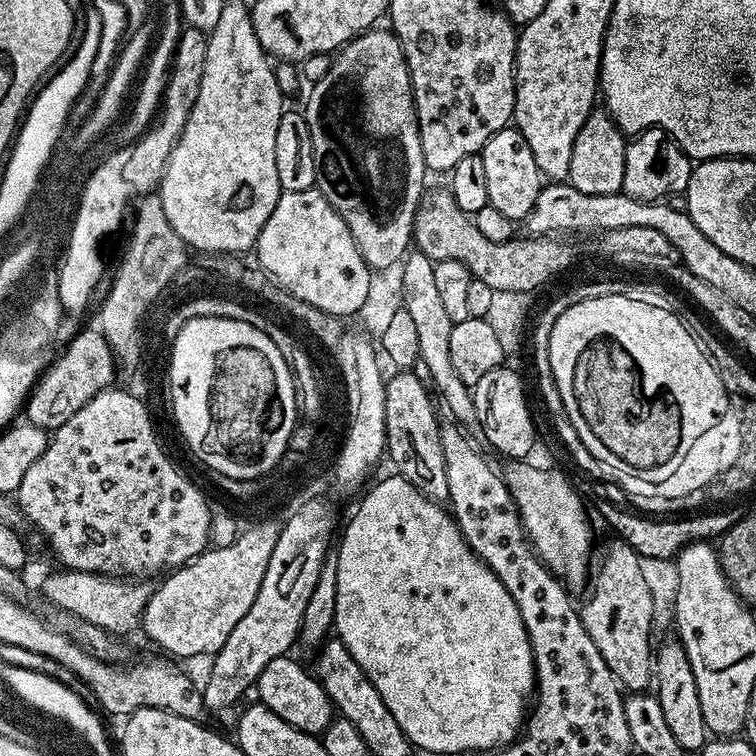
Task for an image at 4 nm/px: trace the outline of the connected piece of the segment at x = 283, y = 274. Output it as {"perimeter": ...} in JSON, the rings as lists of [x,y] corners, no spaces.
{"perimeter":[[[317,187],[281,192],[274,214],[266,218],[266,226],[256,239],[254,255],[287,292],[331,316],[355,317],[374,279],[346,222]]]}

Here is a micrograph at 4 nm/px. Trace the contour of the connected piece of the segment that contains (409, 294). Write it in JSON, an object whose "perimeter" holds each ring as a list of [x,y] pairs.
{"perimeter":[[[415,250],[409,251],[402,261],[405,268],[402,277],[403,308],[410,314],[414,322],[414,330],[418,334],[419,363],[428,367],[427,379],[433,389],[436,387],[440,391],[449,414],[457,420],[453,421],[461,429],[475,429],[477,423],[472,388],[466,382],[462,382],[462,378],[458,378],[458,370],[454,370],[454,362],[450,362],[450,330],[453,323],[442,307],[442,301],[434,283],[435,263],[430,258],[426,258],[426,254]]]}

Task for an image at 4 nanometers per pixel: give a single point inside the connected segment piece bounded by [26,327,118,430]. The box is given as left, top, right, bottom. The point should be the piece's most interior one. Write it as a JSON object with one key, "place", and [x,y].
{"place":[86,366]}

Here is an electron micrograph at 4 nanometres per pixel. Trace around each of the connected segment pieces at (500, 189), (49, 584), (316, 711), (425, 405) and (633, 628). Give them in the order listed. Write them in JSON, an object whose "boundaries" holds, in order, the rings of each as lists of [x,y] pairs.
{"boundaries":[[[[509,126],[498,130],[487,142],[483,152],[479,153],[482,158],[482,166],[486,166],[486,194],[488,202],[494,206],[494,210],[506,214],[513,222],[527,221],[528,215],[534,210],[538,202],[538,194],[542,187],[542,177],[538,170],[538,162],[534,162],[534,154],[526,142],[526,138],[515,126]]],[[[58,569],[42,582],[43,596],[54,605],[70,613],[71,617],[97,625],[115,636],[139,629],[143,621],[146,602],[149,601],[153,585],[146,580],[132,581],[101,576],[99,573]]],[[[291,655],[279,656],[274,658],[274,662],[268,663],[266,670],[258,674],[254,692],[260,695],[257,696],[259,703],[274,710],[274,714],[278,714],[282,722],[290,722],[290,726],[303,732],[323,734],[334,719],[333,702],[315,675],[309,669],[307,672],[298,661],[292,659]]],[[[400,370],[385,381],[386,456],[388,460],[390,458],[397,475],[406,478],[424,497],[444,504],[449,498],[449,487],[442,455],[442,426],[436,418],[425,381],[414,373],[412,370]]],[[[612,538],[600,560],[600,569],[595,569],[590,584],[593,592],[585,604],[579,605],[586,634],[594,638],[594,646],[606,658],[606,666],[610,666],[617,684],[629,693],[645,691],[654,680],[652,611],[656,604],[643,566],[641,556],[626,541]]]]}

